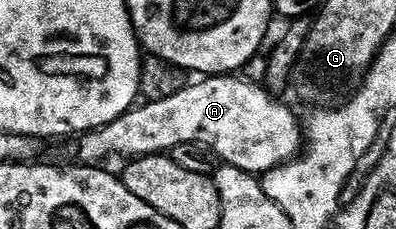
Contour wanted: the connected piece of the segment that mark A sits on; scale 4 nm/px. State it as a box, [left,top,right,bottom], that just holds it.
[71,76,304,176]

